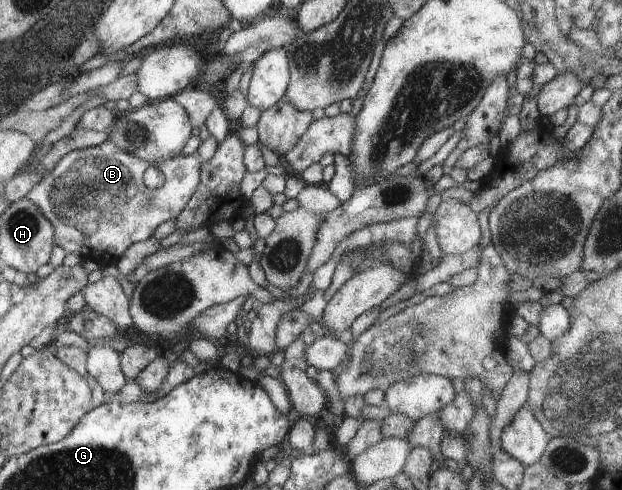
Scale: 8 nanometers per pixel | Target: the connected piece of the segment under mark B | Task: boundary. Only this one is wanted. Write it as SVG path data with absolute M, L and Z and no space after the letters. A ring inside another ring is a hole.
M102 142L94 147L72 150L60 158L54 169L45 175L25 198L34 202L49 218L55 231L55 246L61 247L67 254L75 253L84 260L93 259L104 267L119 260L126 248L132 247L133 243L150 238L164 221L177 219L201 183L201 163L202 159L197 154L176 156L160 162L155 166L164 173L165 180L158 189L151 189L144 184L142 177L153 163L142 161L141 158L118 149L112 142Z

